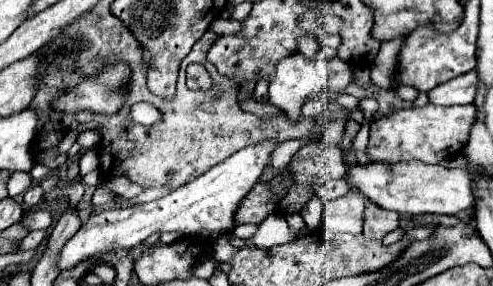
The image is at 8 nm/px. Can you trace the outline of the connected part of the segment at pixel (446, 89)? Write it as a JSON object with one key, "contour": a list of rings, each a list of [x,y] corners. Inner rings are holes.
{"contour":[[[471,70],[469,74],[461,74],[445,84],[439,84],[429,92],[431,104],[439,106],[453,106],[453,104],[473,104],[477,96],[477,72]]]}

